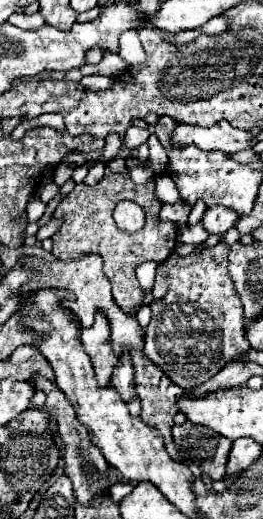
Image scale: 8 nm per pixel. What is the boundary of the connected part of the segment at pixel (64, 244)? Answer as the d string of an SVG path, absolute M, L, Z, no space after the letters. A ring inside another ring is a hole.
M109 173L93 187L89 187L85 183L75 185L75 189L57 205L57 209L53 213L53 217L61 219L63 223L61 223L59 231L51 237L53 239L51 253L61 261L75 261L75 259L85 257L87 253L101 255L103 271L105 271L105 277L111 281L115 303L125 313L137 313L143 307L145 293L135 277L135 269L145 261L161 263L173 253L175 243L177 243L177 225L161 223L157 219L161 203L155 197L153 183L136 185L129 179L131 179L129 173ZM123 200L135 201L145 211L147 223L135 235L119 231L113 221L113 209L119 201Z

